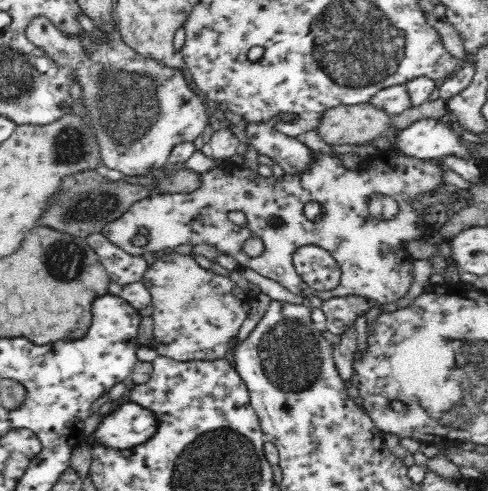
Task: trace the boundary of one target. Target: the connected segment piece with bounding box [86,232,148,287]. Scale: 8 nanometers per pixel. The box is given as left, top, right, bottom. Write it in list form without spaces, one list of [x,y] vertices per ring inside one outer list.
[[[101,232],[86,237],[88,246],[98,254],[100,263],[106,267],[110,281],[124,286],[140,281],[148,268],[142,255],[130,255],[110,242]]]

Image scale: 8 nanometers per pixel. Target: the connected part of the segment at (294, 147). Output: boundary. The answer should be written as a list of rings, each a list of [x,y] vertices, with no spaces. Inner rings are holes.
[[[247,122],[246,135],[259,154],[266,154],[283,168],[285,173],[303,173],[313,161],[311,150],[300,137],[291,137],[273,129],[268,122]]]

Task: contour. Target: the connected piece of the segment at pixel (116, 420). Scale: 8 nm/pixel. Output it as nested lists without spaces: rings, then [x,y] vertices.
[[[129,400],[121,405],[119,409],[114,409],[113,412],[104,412],[101,423],[92,435],[92,440],[85,440],[84,442],[91,446],[99,444],[108,449],[126,451],[134,446],[144,445],[144,442],[148,442],[156,434],[156,430],[158,430],[156,414],[150,409]]]

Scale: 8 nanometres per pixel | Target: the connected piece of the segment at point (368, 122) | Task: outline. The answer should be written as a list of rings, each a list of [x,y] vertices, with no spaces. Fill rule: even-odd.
[[[369,102],[352,106],[338,106],[322,114],[318,128],[314,128],[328,144],[364,144],[380,136],[390,127],[392,115]]]

